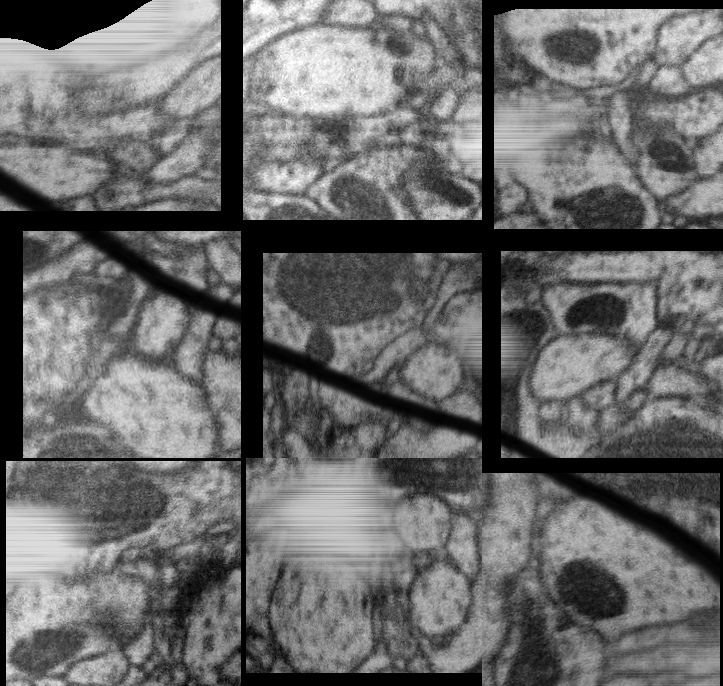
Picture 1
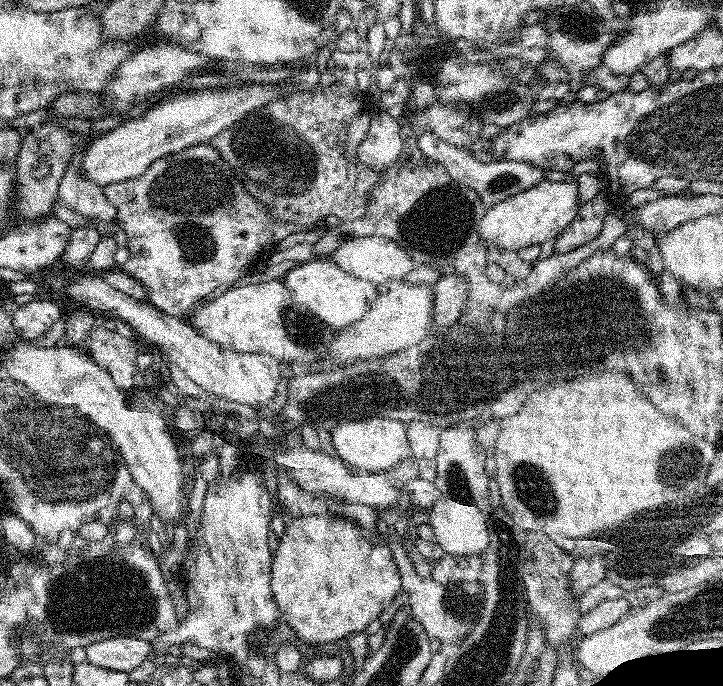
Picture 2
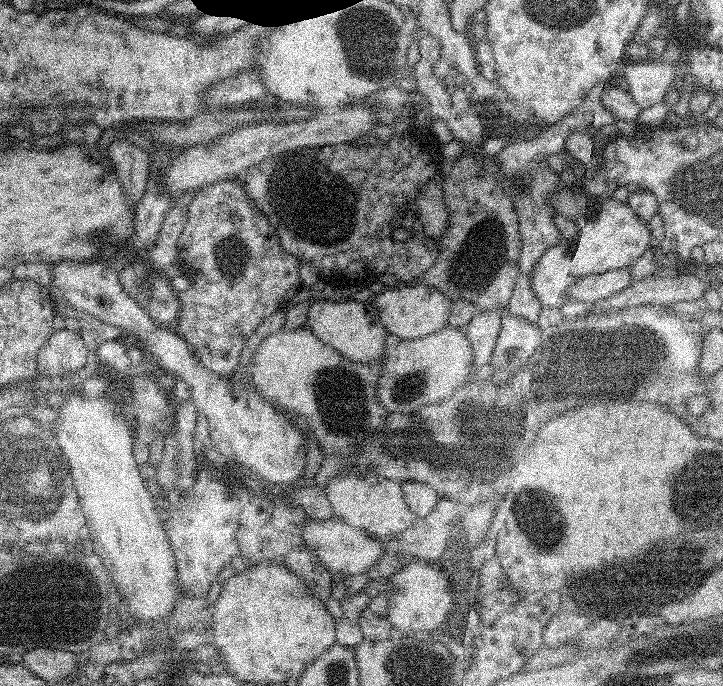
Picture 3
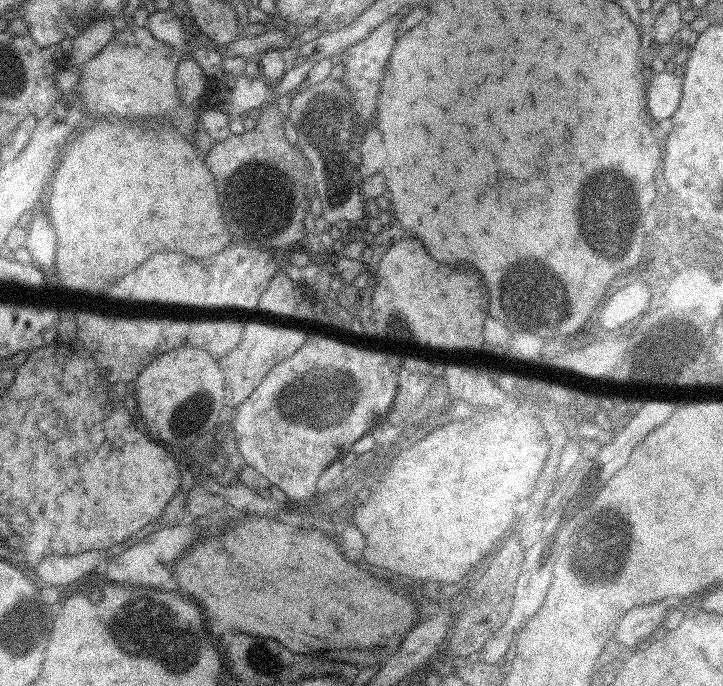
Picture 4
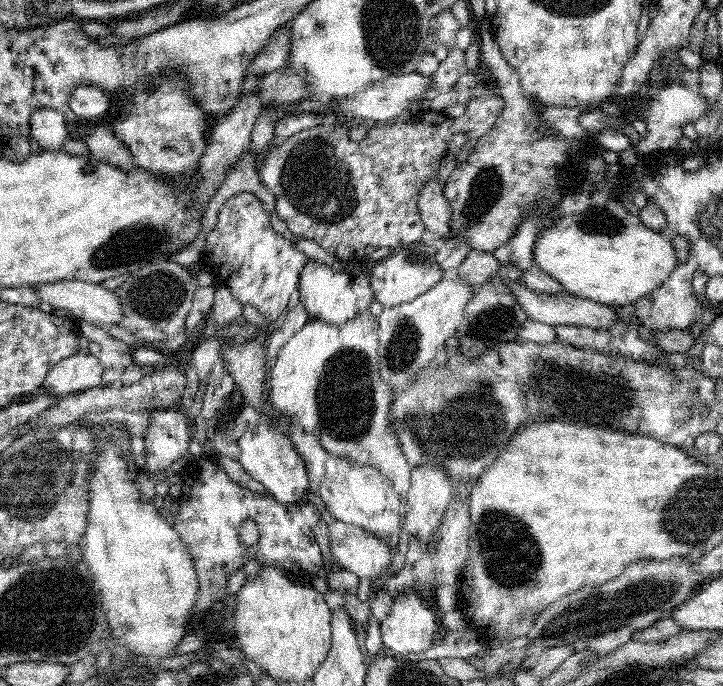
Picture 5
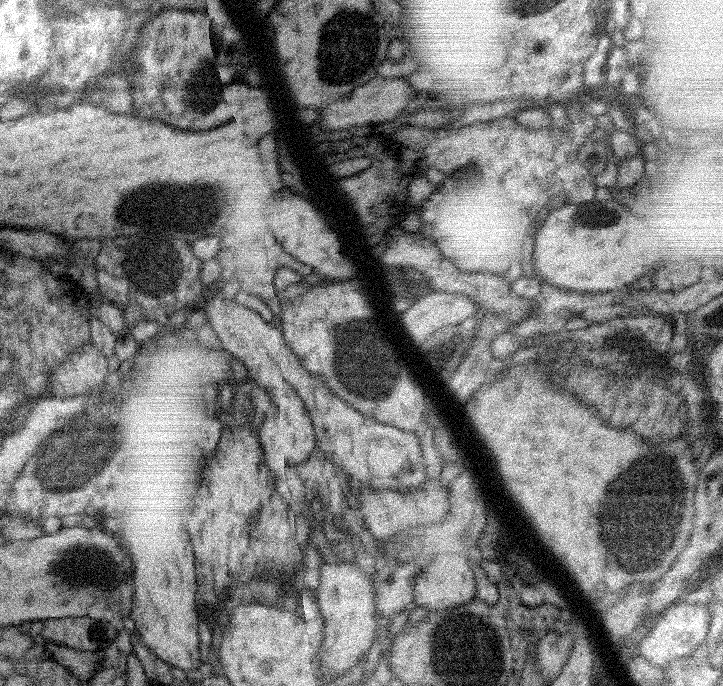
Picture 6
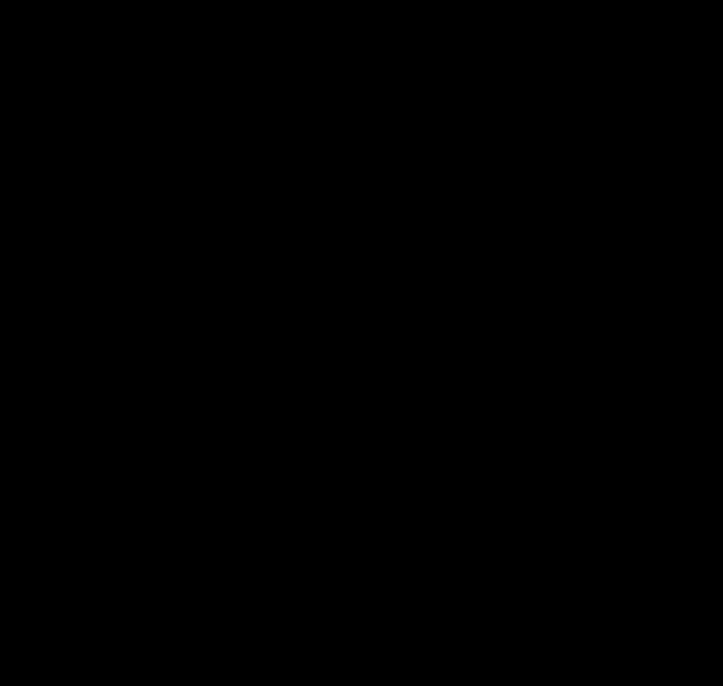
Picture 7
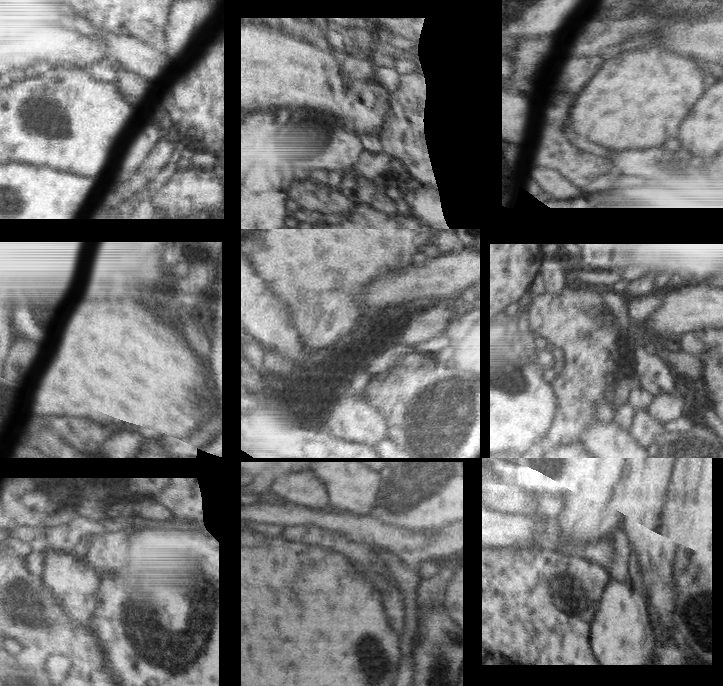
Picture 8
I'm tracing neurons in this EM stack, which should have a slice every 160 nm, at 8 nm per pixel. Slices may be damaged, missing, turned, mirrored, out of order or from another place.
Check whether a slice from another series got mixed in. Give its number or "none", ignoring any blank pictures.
4

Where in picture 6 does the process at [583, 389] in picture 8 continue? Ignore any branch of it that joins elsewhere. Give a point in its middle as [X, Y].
[505, 172]

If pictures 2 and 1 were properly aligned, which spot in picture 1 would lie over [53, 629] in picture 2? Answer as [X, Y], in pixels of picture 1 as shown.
[44, 644]

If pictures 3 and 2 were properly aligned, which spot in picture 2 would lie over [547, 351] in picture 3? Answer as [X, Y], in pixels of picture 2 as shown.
[517, 325]

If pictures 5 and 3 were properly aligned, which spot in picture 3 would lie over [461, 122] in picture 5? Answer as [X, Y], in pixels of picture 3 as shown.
[458, 147]

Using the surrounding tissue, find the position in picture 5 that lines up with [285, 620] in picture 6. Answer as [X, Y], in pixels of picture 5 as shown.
[293, 600]

